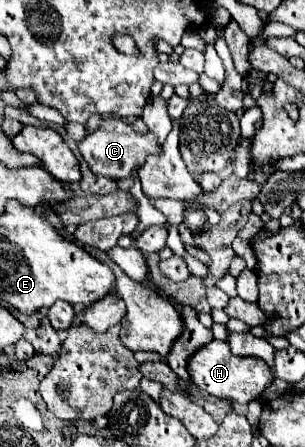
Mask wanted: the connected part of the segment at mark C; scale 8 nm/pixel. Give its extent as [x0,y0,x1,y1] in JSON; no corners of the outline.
[79,118,163,180]

